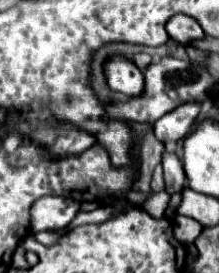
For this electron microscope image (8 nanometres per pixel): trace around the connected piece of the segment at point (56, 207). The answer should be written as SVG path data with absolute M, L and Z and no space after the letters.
M59 196L39 198L31 208L31 230L59 230L67 226L79 212L79 202Z

